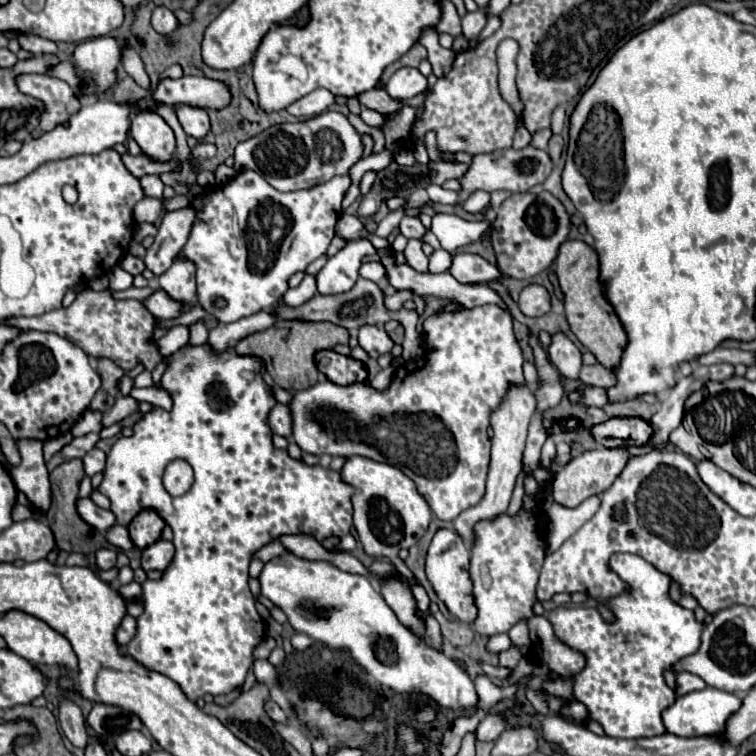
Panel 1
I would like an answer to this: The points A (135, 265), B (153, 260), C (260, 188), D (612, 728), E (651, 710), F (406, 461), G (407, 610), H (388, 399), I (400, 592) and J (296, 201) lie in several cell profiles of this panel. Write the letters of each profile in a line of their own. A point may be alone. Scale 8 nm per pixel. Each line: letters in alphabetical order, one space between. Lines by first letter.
A
B
C J
D E
F H
G I

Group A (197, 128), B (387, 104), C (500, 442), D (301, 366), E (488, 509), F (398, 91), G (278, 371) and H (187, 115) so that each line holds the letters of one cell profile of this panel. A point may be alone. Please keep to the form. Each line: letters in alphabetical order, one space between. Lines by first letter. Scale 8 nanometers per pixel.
A H
B
C E
D G
F

